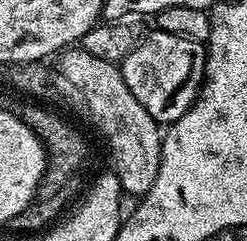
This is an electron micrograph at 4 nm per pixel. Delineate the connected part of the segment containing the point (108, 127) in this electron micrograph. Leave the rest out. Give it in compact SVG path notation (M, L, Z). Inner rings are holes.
M80 46L70 47L59 56L59 71L66 85L81 92L93 120L99 131L105 135L109 143L109 152L113 155L113 168L122 193L129 198L142 198L155 186L155 178L161 165L162 125L157 123L147 110L127 90L127 82L123 82L123 74L118 65L107 62L103 58L95 58L95 54L87 54Z

